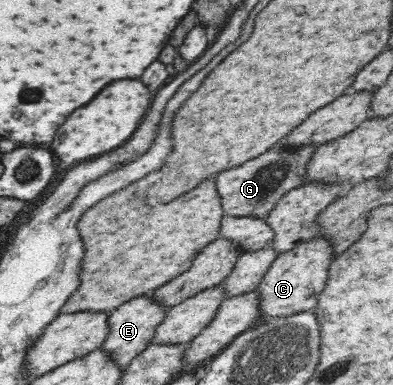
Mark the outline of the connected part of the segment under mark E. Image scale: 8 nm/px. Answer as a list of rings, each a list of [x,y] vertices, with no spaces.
[[[148,295],[121,304],[108,313],[108,332],[100,348],[111,356],[119,368],[128,367],[128,364],[148,346],[148,342],[156,332],[156,326],[162,322],[167,309],[160,307]]]

